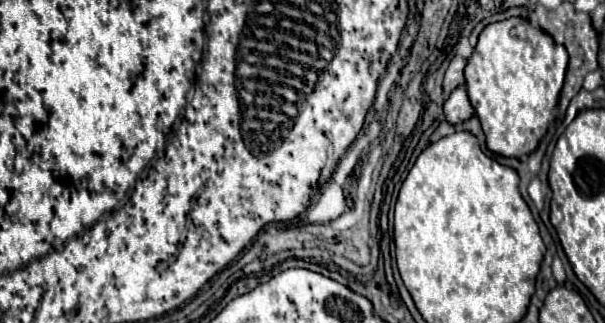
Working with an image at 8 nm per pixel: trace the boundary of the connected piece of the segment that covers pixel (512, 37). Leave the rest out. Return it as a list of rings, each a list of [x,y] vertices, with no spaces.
[[[510,17],[506,21],[490,23],[482,29],[478,37],[478,45],[474,47],[474,53],[468,59],[464,73],[466,73],[466,85],[468,85],[466,89],[468,89],[470,103],[482,123],[486,145],[492,153],[504,157],[524,157],[538,147],[540,139],[548,131],[550,119],[554,119],[554,109],[558,105],[566,69],[568,69],[568,53],[564,45],[558,45],[542,29],[532,27],[528,19]]]

